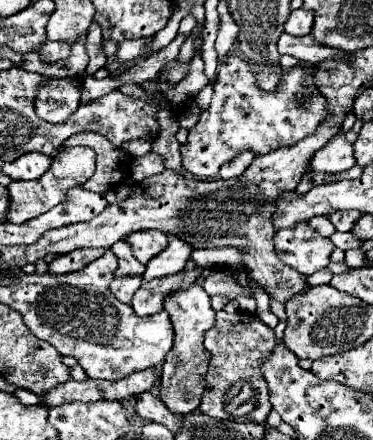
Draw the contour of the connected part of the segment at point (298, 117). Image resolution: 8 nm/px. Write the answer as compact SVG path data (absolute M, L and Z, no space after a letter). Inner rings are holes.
M228 56L220 64L210 108L200 114L198 124L190 128L188 142L180 146L182 166L188 166L188 173L197 178L213 179L218 176L222 164L246 150L254 156L264 156L270 150L292 146L302 138L312 136L322 122L332 118L332 114L326 96L310 92L314 86L304 84L304 76L310 72L310 66L294 66L290 72L282 74L276 92L266 92L258 88L250 62Z

